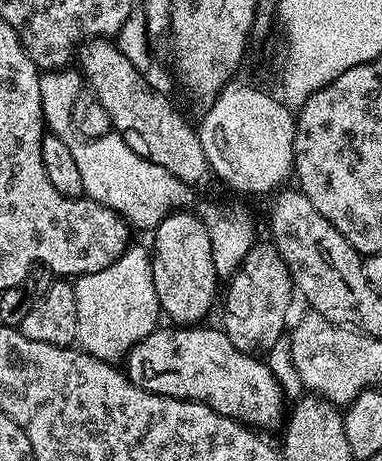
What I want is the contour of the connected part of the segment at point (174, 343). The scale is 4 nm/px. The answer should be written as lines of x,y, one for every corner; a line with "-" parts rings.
163,325
149,337
133,345
125,356
125,374
134,387
152,391
158,395
168,395
174,399
189,399
206,403
217,413
237,419
240,423
252,428
278,428
285,419
285,396
277,377
270,371
262,358
246,355
234,347
225,331
218,326
208,325

